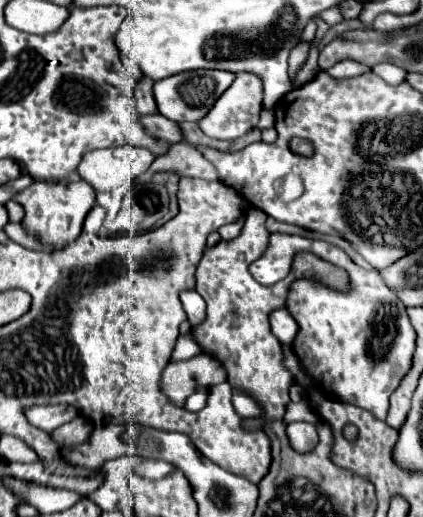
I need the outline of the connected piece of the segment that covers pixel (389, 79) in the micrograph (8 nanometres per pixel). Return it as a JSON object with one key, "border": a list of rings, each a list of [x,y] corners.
{"border":[[[379,64],[377,68],[373,68],[373,72],[377,76],[381,76],[387,84],[403,84],[405,82],[405,76],[407,72],[403,68],[397,68],[395,64]]]}

